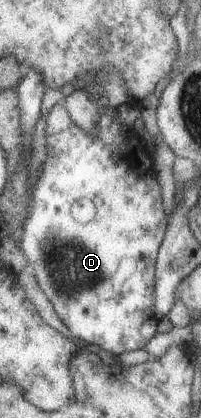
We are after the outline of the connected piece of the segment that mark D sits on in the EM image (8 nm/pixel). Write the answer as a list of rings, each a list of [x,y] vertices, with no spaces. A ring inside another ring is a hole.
[[[64,101],[57,102],[50,109],[45,126],[47,158],[40,167],[41,176],[32,188],[33,200],[28,208],[29,216],[24,222],[24,235],[19,248],[24,252],[28,261],[28,269],[35,275],[37,285],[52,303],[54,310],[73,336],[87,344],[91,343],[91,346],[99,346],[100,350],[104,349],[119,356],[129,350],[144,349],[147,342],[159,332],[159,328],[157,328],[159,318],[156,311],[156,270],[158,256],[170,225],[170,216],[163,208],[163,192],[161,192],[161,184],[157,180],[155,161],[144,145],[144,139],[135,134],[134,130],[126,130],[126,124],[120,116],[119,107],[114,109],[102,107],[101,112],[96,131],[88,133],[73,120]]]

